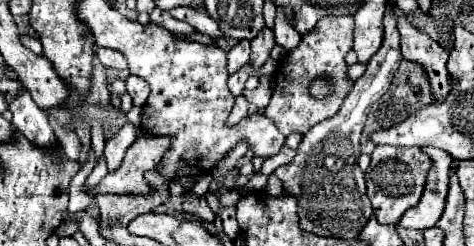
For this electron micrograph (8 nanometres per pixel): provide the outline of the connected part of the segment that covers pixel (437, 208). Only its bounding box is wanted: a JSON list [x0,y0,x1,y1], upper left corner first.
[398,148,452,230]

